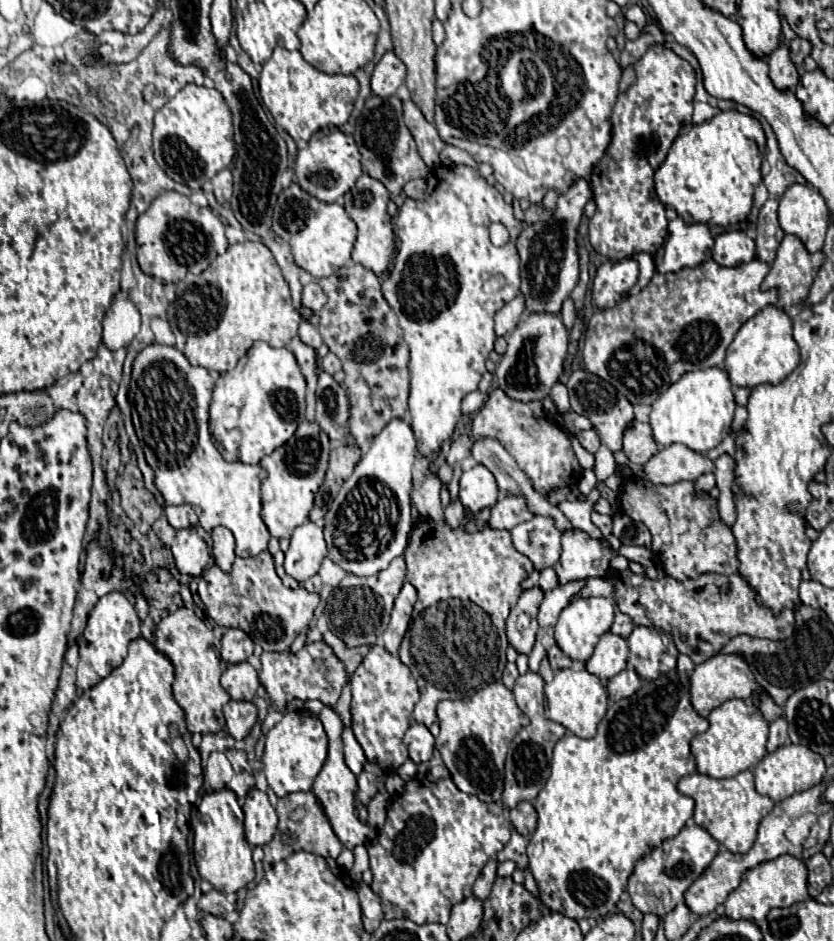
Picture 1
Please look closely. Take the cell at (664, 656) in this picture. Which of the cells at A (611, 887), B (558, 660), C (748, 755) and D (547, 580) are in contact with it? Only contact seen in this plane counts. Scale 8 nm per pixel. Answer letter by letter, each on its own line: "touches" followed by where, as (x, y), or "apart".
A: touches (659, 676)
B: apart
C: apart
D: apart

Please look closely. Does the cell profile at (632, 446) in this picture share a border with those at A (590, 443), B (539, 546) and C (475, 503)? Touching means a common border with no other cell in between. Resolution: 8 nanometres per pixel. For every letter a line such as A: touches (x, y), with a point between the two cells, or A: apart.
A: apart
B: apart
C: apart

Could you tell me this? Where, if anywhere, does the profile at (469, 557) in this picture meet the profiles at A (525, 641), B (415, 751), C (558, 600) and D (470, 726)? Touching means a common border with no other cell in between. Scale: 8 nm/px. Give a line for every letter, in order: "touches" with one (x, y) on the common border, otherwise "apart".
A: touches (508, 616)
B: touches (420, 722)
C: apart
D: touches (463, 699)

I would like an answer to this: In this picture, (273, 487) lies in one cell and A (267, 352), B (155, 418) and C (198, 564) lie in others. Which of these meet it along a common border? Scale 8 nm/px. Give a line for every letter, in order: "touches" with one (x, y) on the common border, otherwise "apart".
A: touches (284, 443)
B: touches (261, 502)
C: apart

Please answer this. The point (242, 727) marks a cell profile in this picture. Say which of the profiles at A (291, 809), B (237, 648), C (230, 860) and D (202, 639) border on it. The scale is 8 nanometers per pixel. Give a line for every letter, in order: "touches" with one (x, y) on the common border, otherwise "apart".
A: apart
B: apart
C: apart
D: touches (224, 715)

